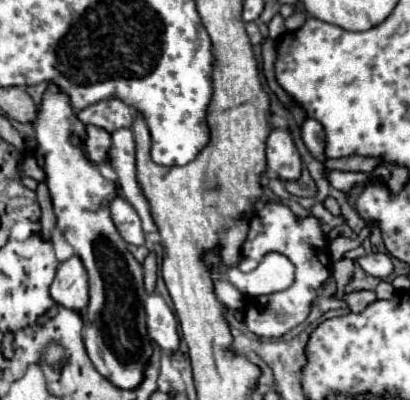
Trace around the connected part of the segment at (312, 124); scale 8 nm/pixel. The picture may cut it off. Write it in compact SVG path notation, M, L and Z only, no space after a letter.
M305 119L303 127L301 127L301 137L303 137L303 143L309 149L309 153L319 163L325 163L327 155L325 155L325 131L323 131L323 125L317 123L315 119Z

